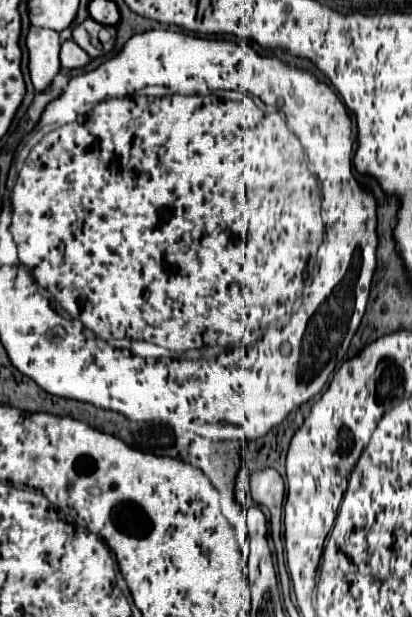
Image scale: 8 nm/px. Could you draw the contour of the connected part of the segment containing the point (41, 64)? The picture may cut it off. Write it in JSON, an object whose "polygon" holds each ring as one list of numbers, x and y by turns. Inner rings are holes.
{"polygon":[[30,27,26,37,28,53,30,53,30,79,34,83,36,93,44,93,54,77,60,73,60,45,62,39,52,29]]}

